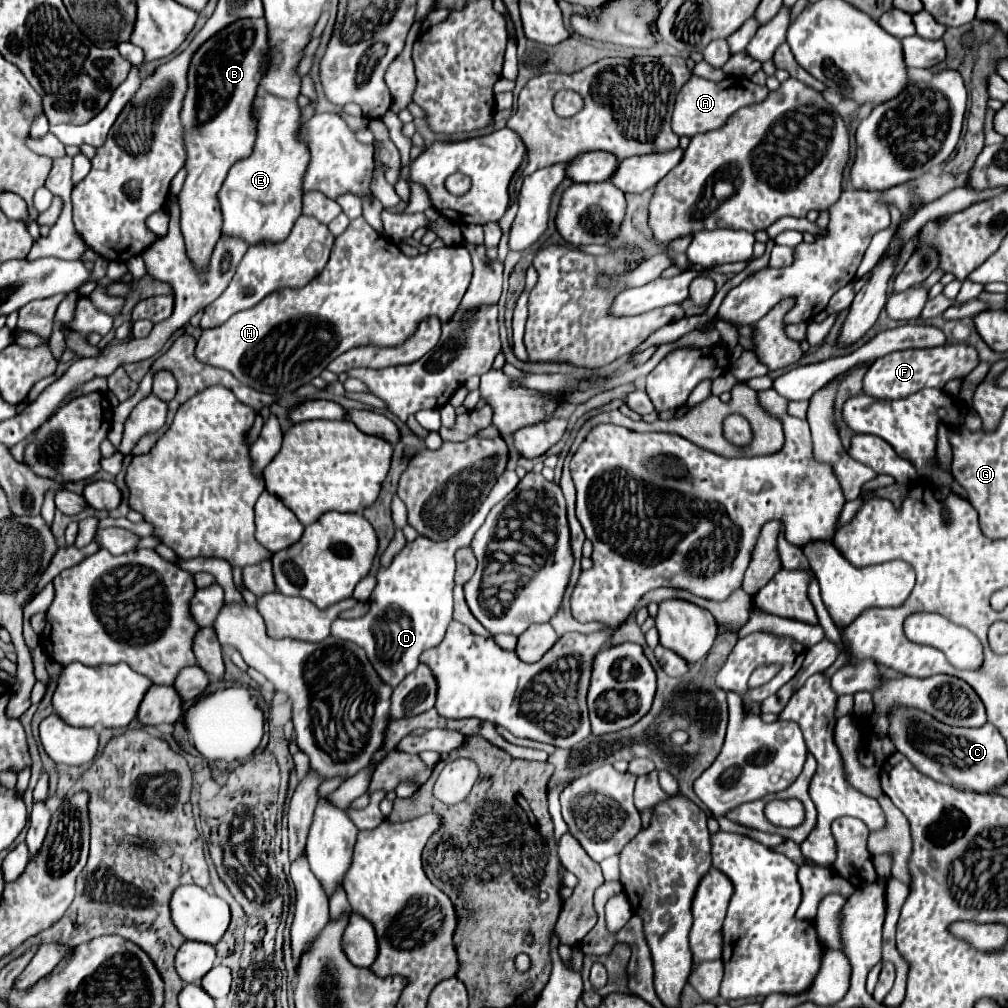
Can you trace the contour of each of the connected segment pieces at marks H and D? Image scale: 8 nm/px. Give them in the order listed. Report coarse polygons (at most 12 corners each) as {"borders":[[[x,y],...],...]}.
{"borders":[[[364,217],[324,271],[202,331],[196,359],[294,393],[358,345],[448,321],[462,245],[406,257]],[[508,469],[450,539],[416,537],[336,619],[396,687],[452,621],[454,553],[516,489]]]}

